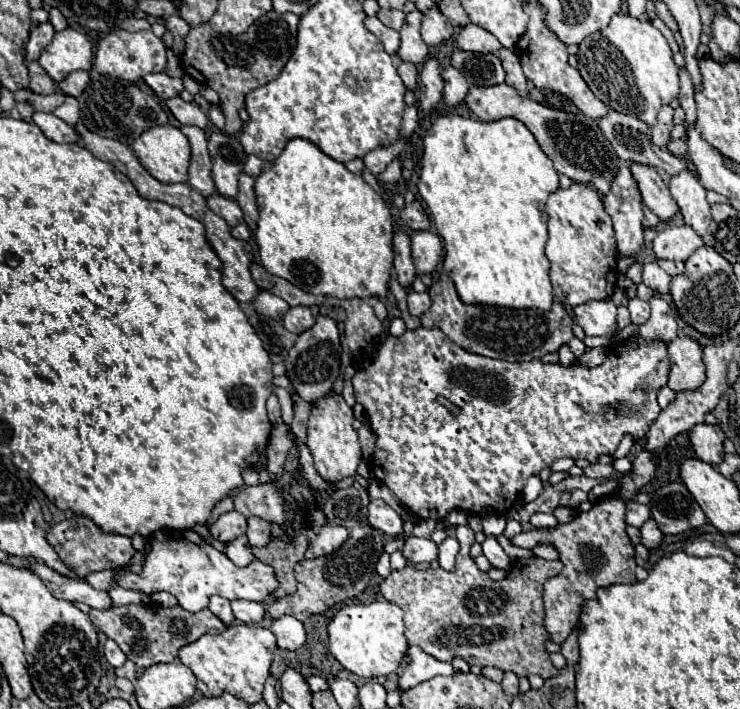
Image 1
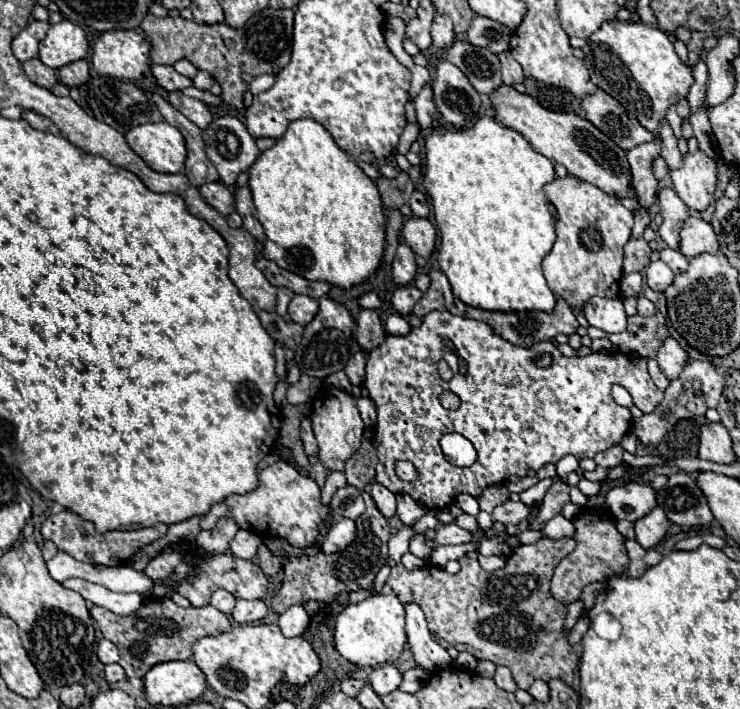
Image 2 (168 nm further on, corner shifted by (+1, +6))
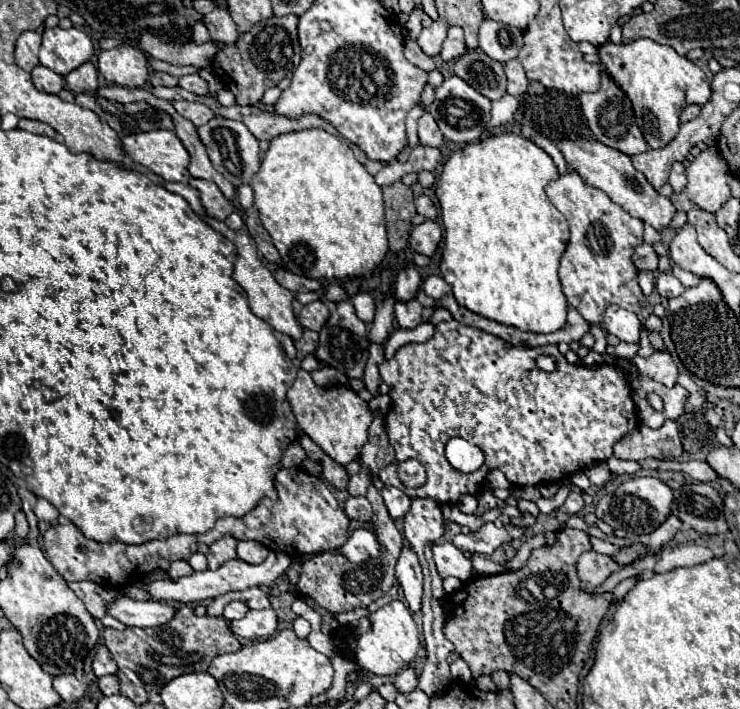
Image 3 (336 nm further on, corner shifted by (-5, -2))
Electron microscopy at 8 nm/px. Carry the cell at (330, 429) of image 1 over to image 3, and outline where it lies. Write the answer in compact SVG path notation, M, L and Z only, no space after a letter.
M299 370L295 384L289 388L287 398L291 402L291 408L295 412L299 428L323 448L325 454L329 454L339 464L353 462L361 448L367 442L367 430L373 422L373 412L369 410L369 404L361 400L351 388L347 386L331 386L321 388L313 382L311 374L307 370Z

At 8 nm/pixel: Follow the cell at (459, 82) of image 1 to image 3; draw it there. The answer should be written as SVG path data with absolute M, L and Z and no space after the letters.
M449 76L443 80L443 84L435 92L435 102L427 108L429 114L435 118L439 130L443 132L445 138L457 144L469 144L481 138L485 124L491 118L491 100L479 94L475 88L471 88L465 80L459 76Z

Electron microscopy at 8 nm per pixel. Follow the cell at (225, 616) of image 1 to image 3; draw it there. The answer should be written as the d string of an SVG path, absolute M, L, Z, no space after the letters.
M233 600L233 602L229 602L229 604L225 606L223 618L225 618L225 620L237 620L237 618L243 618L243 616L247 614L247 610L249 610L249 606L247 606L245 602Z

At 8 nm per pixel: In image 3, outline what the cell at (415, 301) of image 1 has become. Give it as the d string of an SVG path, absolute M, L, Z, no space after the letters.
M417 300L395 302L395 320L399 328L407 328L407 330L417 328L423 322L421 312L423 312L423 306Z

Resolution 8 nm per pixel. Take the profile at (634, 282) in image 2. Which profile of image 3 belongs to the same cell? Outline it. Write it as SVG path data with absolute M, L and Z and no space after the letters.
M643 270L643 272L639 272L639 286L641 286L641 290L643 290L645 296L651 294L653 284L655 284L655 272L651 272L651 270Z

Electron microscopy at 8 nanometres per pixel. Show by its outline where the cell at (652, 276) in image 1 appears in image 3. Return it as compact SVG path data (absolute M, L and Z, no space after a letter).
M661 272L661 274L657 274L655 288L659 290L659 294L661 294L663 298L675 298L675 296L679 296L679 294L685 290L683 284L681 284L671 272Z

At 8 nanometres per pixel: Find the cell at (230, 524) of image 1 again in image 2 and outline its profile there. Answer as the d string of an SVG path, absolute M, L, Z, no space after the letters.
M221 518L215 528L211 530L211 534L199 534L195 544L211 554L223 554L229 548L229 542L233 540L235 532L239 530L239 526L235 524L235 520L231 518Z

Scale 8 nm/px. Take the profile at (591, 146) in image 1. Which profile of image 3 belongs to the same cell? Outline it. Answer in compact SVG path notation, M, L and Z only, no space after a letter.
M557 140L555 142L559 146L559 150L563 152L567 164L577 170L583 180L599 190L603 190L615 204L619 204L625 212L629 212L631 216L651 224L657 232L671 228L671 220L677 214L675 206L671 204L669 198L657 194L657 190L647 182L647 178L635 170L635 166L631 164L629 156L609 148L597 140Z

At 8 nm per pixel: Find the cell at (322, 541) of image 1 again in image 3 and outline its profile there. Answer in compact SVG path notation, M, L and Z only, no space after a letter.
M359 528L351 532L349 540L339 548L339 552L351 562L365 562L379 554L379 542L375 540L375 534L371 530Z

